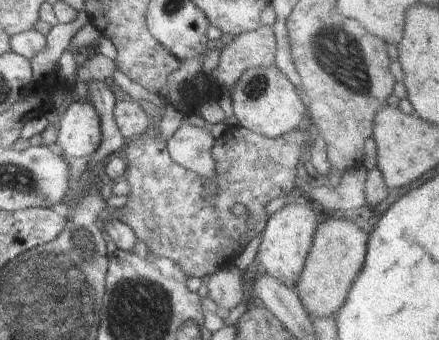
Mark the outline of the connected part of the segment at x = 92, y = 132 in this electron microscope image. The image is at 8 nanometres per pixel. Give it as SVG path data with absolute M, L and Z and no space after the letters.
M82 100L70 104L66 113L60 116L59 123L58 140L55 148L62 150L62 154L67 158L84 158L84 156L91 157L98 151L103 136L101 119L92 104Z

